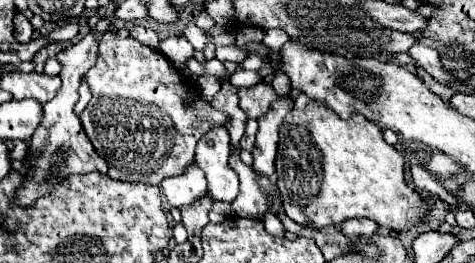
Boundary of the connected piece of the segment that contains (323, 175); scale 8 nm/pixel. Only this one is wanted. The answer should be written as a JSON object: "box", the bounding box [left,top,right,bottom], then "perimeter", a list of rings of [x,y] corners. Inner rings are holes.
{"box":[277,93,429,233],"perimeter":[[[299,93],[285,123],[313,127],[279,131],[277,187],[285,215],[295,223],[323,229],[345,219],[365,217],[379,227],[399,233],[419,225],[427,217],[429,205],[405,183],[405,159],[393,145],[383,141],[381,129],[369,119],[357,115],[345,121],[325,103]]]}

